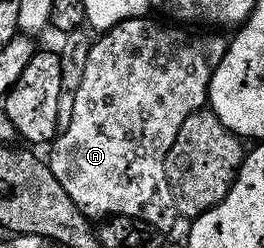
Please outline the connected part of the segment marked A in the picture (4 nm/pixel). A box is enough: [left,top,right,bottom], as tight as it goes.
[46,16,229,228]

